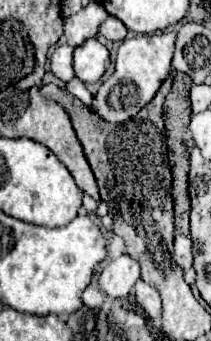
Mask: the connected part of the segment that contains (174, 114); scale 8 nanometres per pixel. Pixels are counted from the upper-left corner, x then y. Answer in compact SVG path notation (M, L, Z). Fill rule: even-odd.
M176 74L174 78L174 86L170 90L170 94L166 96L164 102L164 122L166 122L166 136L168 136L168 150L174 156L174 160L170 160L172 164L172 176L174 176L174 184L172 184L172 196L174 196L174 212L176 212L176 232L190 236L190 196L188 184L189 172L189 152L195 146L195 142L189 131L189 124L191 120L191 103L188 98L192 80L188 74Z

